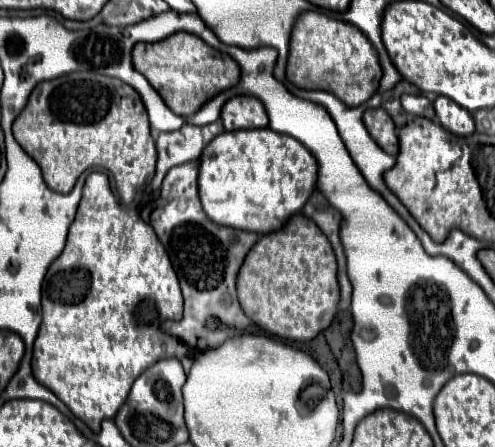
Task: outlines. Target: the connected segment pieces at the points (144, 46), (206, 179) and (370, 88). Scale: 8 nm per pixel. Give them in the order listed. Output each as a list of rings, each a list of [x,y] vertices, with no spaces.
[[[183,31],[157,43],[137,43],[133,47],[135,69],[147,77],[153,89],[163,97],[165,105],[181,117],[195,115],[205,101],[239,83],[241,67],[233,61],[231,55],[221,53],[197,35]]]
[[[245,129],[217,135],[201,155],[199,197],[203,211],[219,225],[271,233],[303,209],[317,185],[317,161],[297,139],[271,129]]]
[[[305,11],[299,15],[287,59],[287,79],[303,89],[323,89],[339,97],[349,107],[365,103],[379,87],[383,69],[379,55],[371,41],[355,25],[333,19],[319,11]]]

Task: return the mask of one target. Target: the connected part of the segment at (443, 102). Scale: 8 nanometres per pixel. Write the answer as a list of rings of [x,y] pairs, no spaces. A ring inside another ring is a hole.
[[[437,97],[433,105],[435,105],[435,113],[437,113],[439,123],[447,131],[451,131],[451,133],[455,133],[459,137],[467,137],[467,135],[471,135],[475,131],[475,123],[473,123],[471,113],[465,111],[463,107],[459,107],[457,103],[453,103],[451,99]]]

